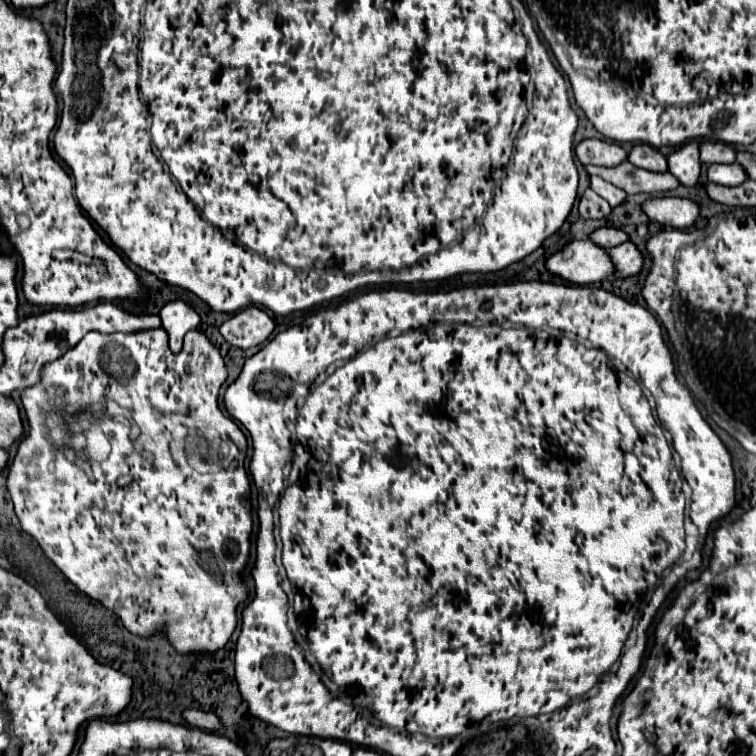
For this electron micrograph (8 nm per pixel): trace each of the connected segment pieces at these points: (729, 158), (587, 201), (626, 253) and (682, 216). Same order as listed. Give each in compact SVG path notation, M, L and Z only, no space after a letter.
M701 141L699 143L699 159L701 163L733 163L735 151L719 141Z
M585 189L585 193L579 199L579 215L583 219L603 219L611 213L611 207L607 201L603 201L595 191Z
M625 241L617 247L607 249L607 255L611 257L611 263L615 265L615 273L613 273L615 279L637 275L643 267L643 257L631 241Z
M653 197L641 203L641 211L661 225L685 229L699 219L699 205L681 197Z

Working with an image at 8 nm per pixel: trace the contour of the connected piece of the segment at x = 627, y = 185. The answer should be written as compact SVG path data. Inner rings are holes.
M623 161L615 167L597 167L597 165L585 165L589 175L599 175L601 179L613 183L615 187L623 189L625 193L665 193L675 187L679 187L679 181L671 177L671 173L653 173L639 169L631 165L629 161Z

